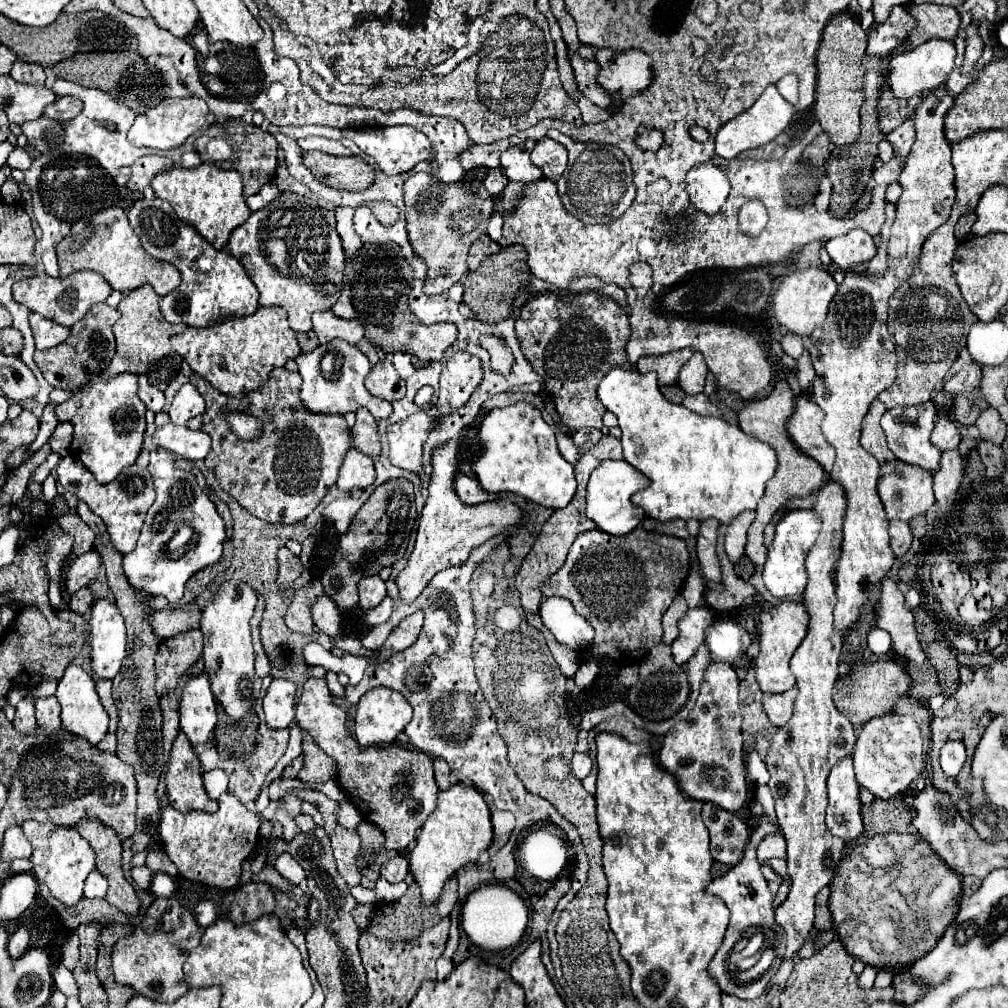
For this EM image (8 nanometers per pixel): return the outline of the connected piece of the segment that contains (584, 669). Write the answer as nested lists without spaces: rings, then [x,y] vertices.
[[[593,660],[583,661],[573,676],[575,686],[581,690],[590,687],[600,672],[599,664],[592,664]]]

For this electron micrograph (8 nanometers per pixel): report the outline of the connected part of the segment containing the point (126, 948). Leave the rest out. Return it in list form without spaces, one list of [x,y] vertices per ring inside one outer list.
[[[157,898],[143,922],[135,926],[131,936],[125,936],[113,948],[113,972],[119,984],[131,986],[137,994],[147,996],[157,1002],[175,1002],[179,1000],[189,986],[183,978],[183,964],[191,948],[199,946],[201,928],[197,926],[193,914],[183,908],[175,898]]]

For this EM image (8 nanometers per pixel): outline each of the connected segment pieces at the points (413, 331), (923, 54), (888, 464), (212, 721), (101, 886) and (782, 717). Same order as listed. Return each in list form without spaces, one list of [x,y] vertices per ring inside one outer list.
[[[363,246],[359,256],[347,264],[345,276],[353,286],[353,302],[359,310],[359,324],[365,328],[365,338],[385,354],[407,352],[421,360],[443,362],[447,348],[457,340],[455,324],[439,322],[433,326],[419,324],[407,308],[407,290],[411,290],[411,266],[399,256],[399,246]]]
[[[929,40],[929,42],[925,42],[925,44],[917,46],[917,48],[897,52],[897,54],[891,56],[887,84],[889,84],[889,88],[891,88],[891,92],[893,92],[893,96],[897,100],[909,100],[909,98],[913,98],[917,94],[925,94],[925,92],[931,92],[933,88],[941,86],[943,80],[953,70],[953,60],[955,60],[953,42]]]
[[[873,400],[867,416],[863,418],[863,430],[861,430],[861,446],[873,454],[877,458],[877,462],[881,464],[881,474],[891,474],[895,470],[895,454],[889,450],[885,434],[879,426],[881,416],[885,414],[885,406],[879,400]]]
[[[205,674],[187,680],[183,688],[179,714],[181,732],[185,732],[193,746],[209,740],[217,724],[217,702]]]
[[[91,872],[85,880],[85,896],[87,898],[105,898],[107,894],[107,878],[101,872]]]
[[[791,688],[781,694],[763,694],[763,708],[775,726],[783,726],[793,714],[793,702],[797,696],[797,688]]]

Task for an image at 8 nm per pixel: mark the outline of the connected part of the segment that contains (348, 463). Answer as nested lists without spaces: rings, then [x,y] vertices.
[[[351,448],[339,468],[339,478],[337,478],[337,488],[343,492],[351,492],[353,488],[367,488],[369,484],[375,482],[375,466],[373,458],[365,456],[357,448]]]

